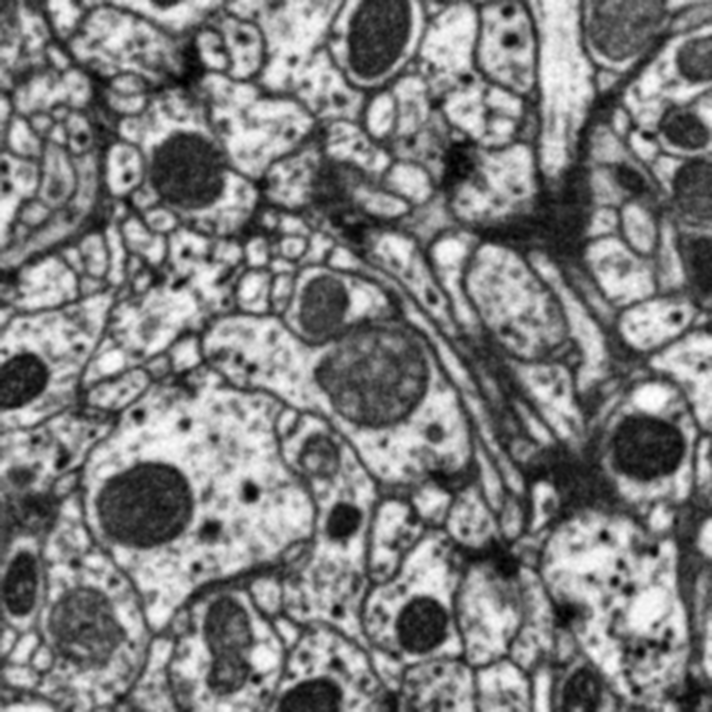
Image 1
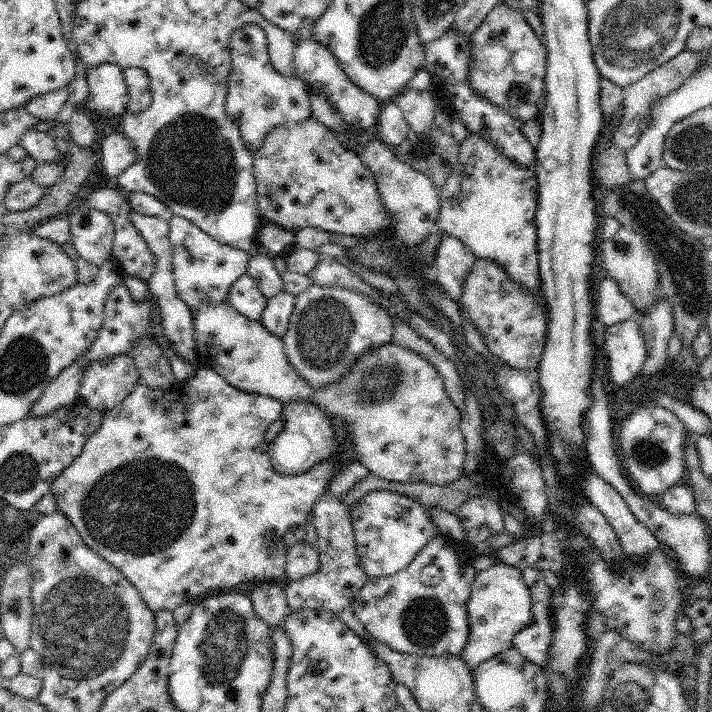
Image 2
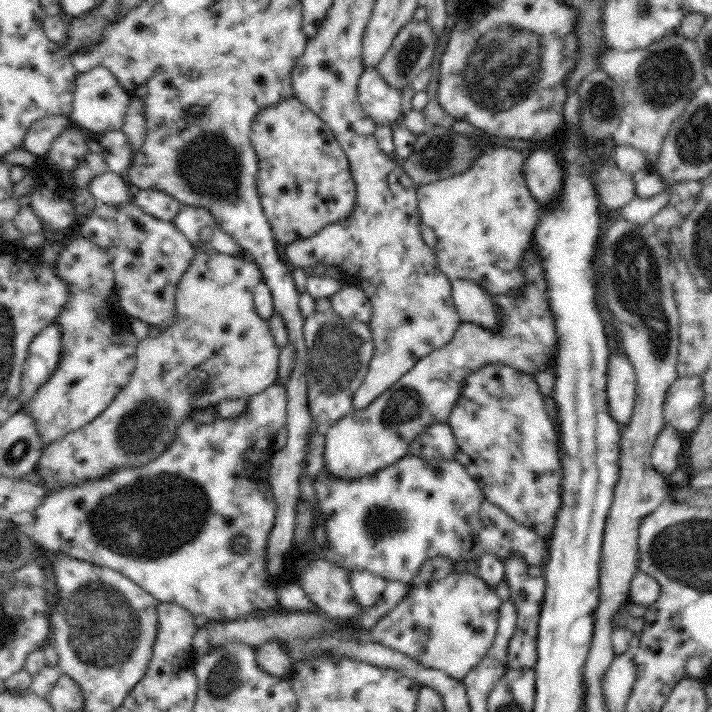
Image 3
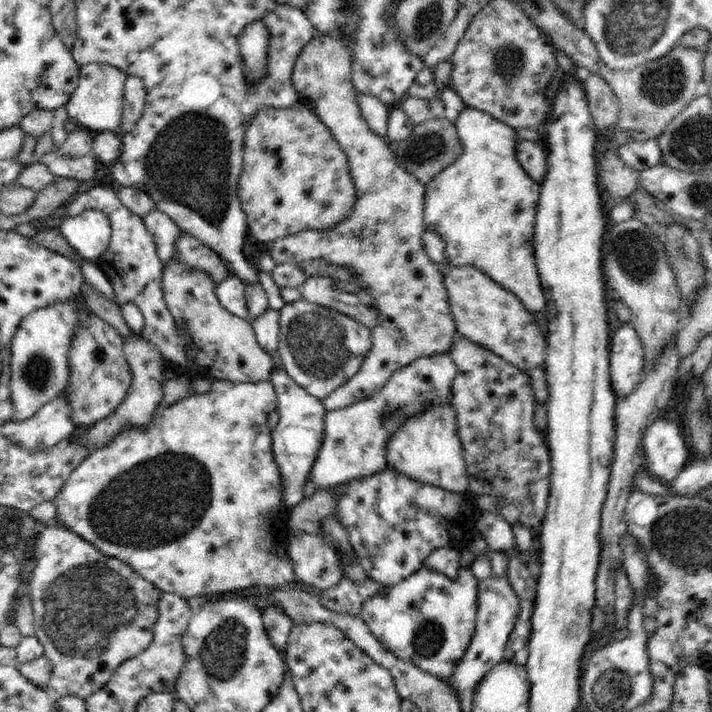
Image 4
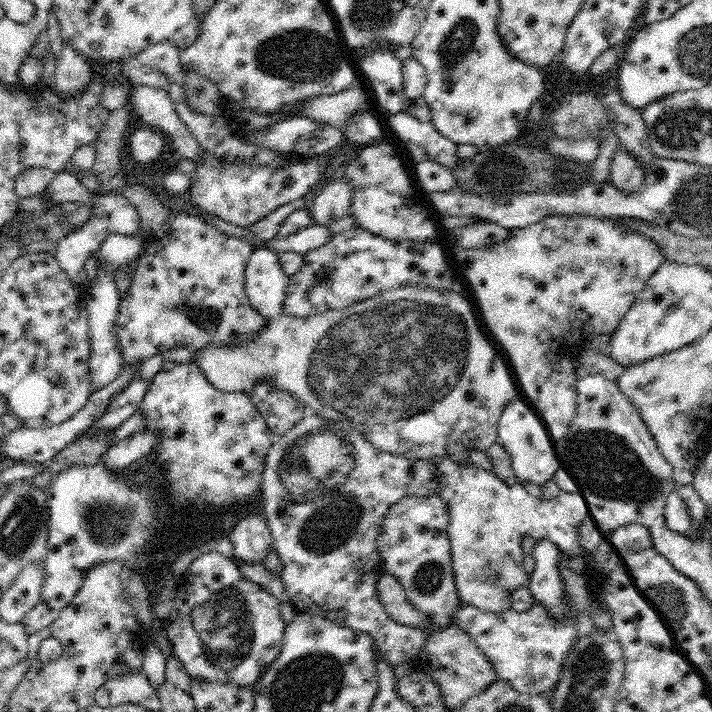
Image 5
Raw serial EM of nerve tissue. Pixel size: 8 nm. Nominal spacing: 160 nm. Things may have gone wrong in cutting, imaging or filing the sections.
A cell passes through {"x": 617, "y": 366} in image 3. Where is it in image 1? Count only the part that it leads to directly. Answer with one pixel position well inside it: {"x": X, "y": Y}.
{"x": 652, "y": 324}

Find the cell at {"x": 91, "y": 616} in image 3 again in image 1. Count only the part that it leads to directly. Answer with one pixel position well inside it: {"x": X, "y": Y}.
{"x": 94, "y": 621}

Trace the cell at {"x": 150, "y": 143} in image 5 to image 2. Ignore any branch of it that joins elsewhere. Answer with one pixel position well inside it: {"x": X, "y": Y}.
{"x": 118, "y": 152}

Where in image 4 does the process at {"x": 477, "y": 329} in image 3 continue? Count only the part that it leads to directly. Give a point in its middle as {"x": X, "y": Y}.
{"x": 355, "y": 442}

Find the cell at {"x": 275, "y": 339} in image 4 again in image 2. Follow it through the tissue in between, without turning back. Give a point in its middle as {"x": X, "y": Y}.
{"x": 279, "y": 311}

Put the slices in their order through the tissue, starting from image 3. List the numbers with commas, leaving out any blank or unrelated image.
3, 4, 2, 1, 5

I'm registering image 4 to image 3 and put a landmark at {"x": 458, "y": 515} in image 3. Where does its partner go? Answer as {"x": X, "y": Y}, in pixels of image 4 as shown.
{"x": 452, "y": 523}

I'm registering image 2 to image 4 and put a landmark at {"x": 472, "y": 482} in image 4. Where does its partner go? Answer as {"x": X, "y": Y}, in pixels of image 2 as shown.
{"x": 469, "y": 481}

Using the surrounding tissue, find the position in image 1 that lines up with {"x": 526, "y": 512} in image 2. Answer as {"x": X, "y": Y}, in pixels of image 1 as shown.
{"x": 524, "y": 517}

